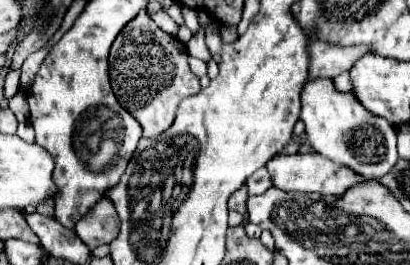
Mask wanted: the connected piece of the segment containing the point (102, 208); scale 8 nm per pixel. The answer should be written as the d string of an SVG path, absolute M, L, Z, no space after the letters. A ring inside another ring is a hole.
M100 199L98 205L94 205L94 209L76 223L74 231L76 235L80 233L80 239L90 249L112 243L120 231L120 219L114 205L106 199Z

